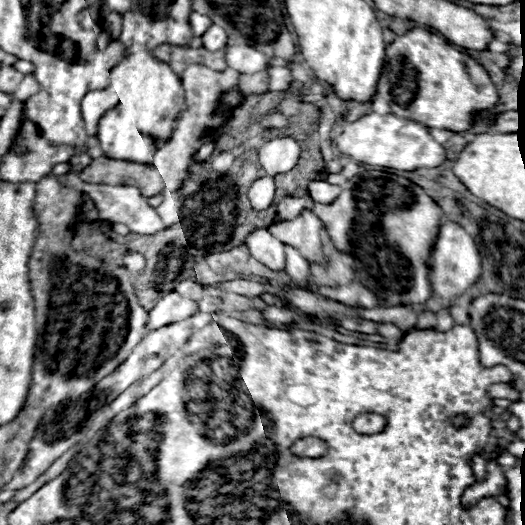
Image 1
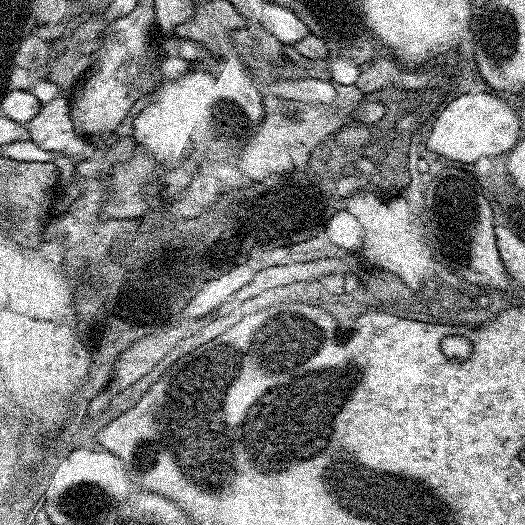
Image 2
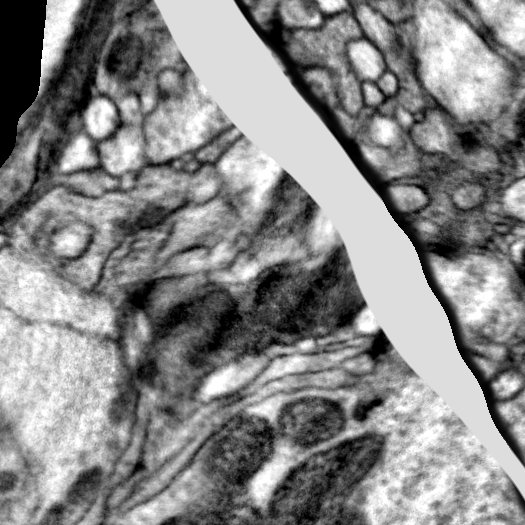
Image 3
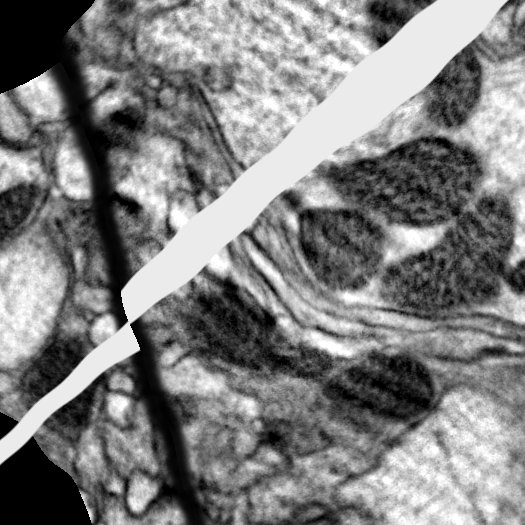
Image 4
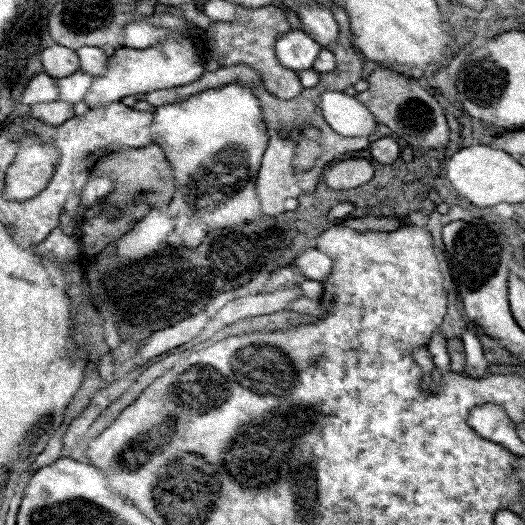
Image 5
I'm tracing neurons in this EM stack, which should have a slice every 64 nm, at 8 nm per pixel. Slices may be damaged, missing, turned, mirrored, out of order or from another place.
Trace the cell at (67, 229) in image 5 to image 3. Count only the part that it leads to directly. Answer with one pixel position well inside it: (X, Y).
(125, 249)

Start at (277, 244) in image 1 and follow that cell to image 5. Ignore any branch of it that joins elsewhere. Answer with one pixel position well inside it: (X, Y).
(315, 266)

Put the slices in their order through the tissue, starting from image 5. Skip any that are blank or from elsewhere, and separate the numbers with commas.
5, 3, 2, 4, 1

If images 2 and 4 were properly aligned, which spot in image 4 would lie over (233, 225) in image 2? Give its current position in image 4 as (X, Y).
(280, 372)

